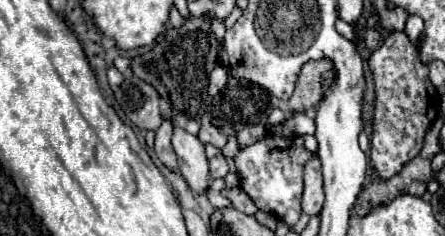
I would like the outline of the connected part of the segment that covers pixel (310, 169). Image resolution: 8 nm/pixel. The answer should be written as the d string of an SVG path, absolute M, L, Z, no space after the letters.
M313 157L305 167L305 191L303 191L303 213L319 215L323 205L323 179L321 179L321 163Z

